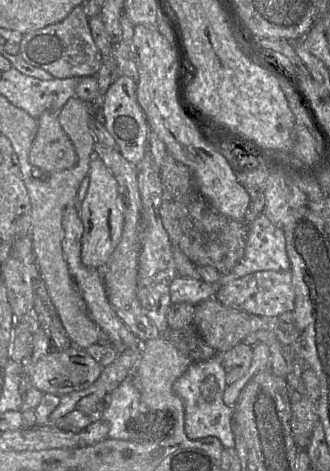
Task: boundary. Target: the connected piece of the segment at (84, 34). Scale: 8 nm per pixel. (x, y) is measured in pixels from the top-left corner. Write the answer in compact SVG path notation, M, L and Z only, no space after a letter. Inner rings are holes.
M81 5L73 8L62 21L23 34L20 54L29 64L59 79L96 76L102 64L102 55L92 38L88 17Z

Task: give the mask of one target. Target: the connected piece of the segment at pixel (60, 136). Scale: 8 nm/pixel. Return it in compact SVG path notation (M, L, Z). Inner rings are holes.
M46 110L37 120L38 131L29 151L30 163L46 174L73 167L76 151L59 123L58 112Z

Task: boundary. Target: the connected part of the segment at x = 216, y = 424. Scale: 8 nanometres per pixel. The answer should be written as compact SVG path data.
M217 358L193 362L185 373L174 382L173 390L184 402L185 433L189 439L197 440L212 436L218 438L224 448L235 448L234 409L228 407L223 399L226 386L226 372Z

